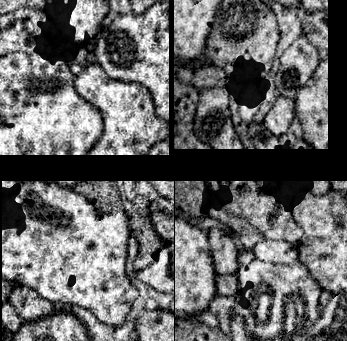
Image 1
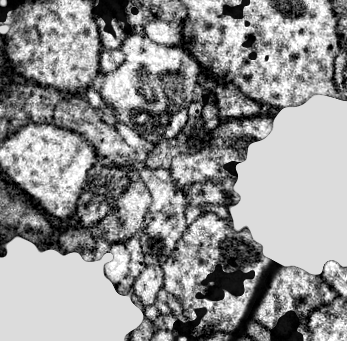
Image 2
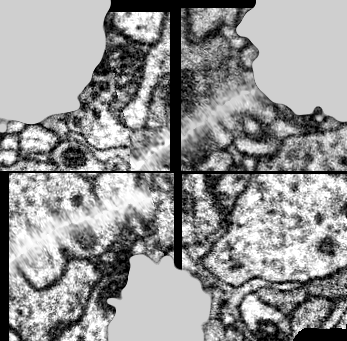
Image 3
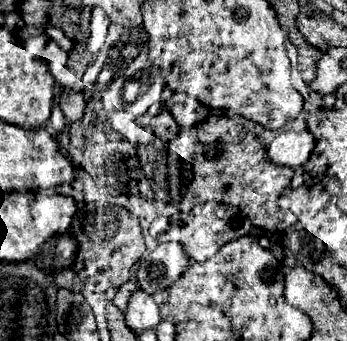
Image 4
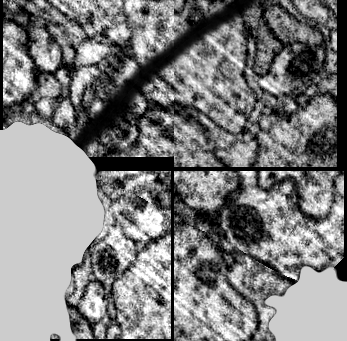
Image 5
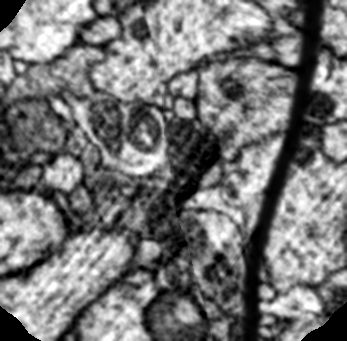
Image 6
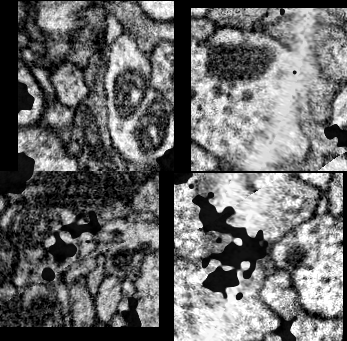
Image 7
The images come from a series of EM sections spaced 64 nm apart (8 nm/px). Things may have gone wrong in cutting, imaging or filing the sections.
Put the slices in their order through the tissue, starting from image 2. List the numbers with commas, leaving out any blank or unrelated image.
2, 1, 5, 3, 4, 6, 7

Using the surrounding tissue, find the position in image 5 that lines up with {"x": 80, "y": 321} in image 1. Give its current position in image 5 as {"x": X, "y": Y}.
{"x": 197, "y": 127}

